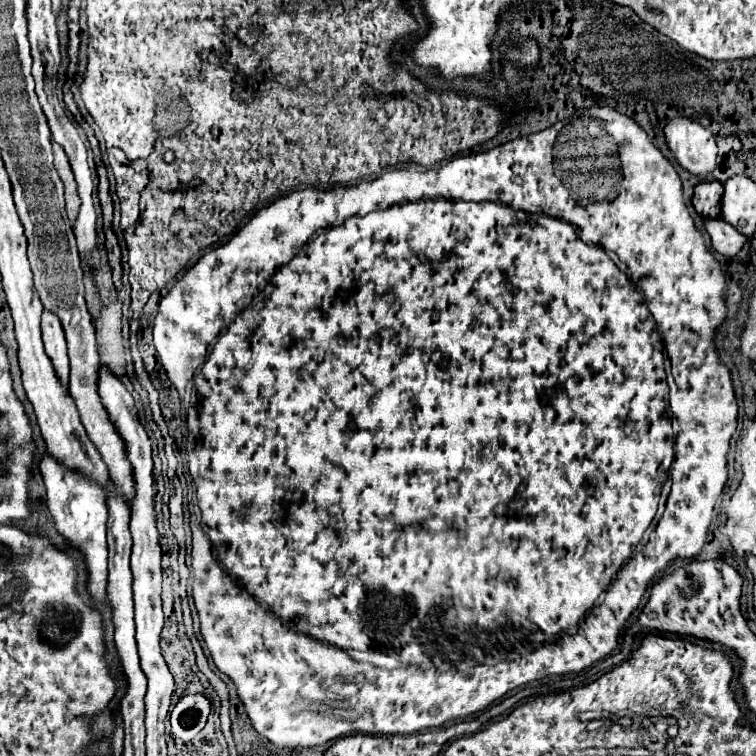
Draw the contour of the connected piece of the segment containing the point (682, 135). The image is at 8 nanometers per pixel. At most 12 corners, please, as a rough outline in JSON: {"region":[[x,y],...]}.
{"region":[[696,119],[664,135],[676,161],[700,175],[716,167],[716,141]]}

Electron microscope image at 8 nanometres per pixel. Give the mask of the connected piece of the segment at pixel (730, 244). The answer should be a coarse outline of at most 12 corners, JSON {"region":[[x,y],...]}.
{"region":[[722,217],[704,227],[714,251],[734,257],[748,241]]}

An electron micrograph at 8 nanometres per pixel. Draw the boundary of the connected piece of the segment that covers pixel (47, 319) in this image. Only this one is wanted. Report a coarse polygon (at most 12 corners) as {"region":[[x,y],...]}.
{"region":[[42,315],[42,339],[56,377],[68,387],[68,355],[60,321]]}

